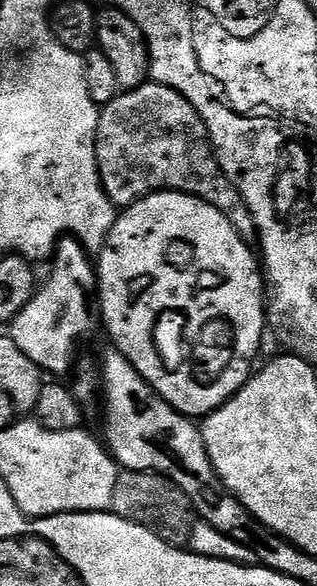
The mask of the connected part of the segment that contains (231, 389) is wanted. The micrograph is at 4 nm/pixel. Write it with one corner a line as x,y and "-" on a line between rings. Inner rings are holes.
163,189
147,193
125,207
115,217
106,243
97,251
96,306
100,311
101,325
102,322
106,325
106,330
114,341
113,349
123,354
134,365
136,372
144,376
147,384
181,414
205,416
217,406
222,406
250,378
252,363
259,357
262,333
268,330
268,298
264,293
264,274
260,269
259,259
255,251
253,254
250,250
253,250
251,243
245,242
238,229
212,204
194,194
186,194
183,190
-
163,307
183,309
192,316
203,314
205,310
218,310
235,319
243,347
240,348
240,360
231,367
226,377
203,389
185,381
177,369
167,372
167,359
152,340
155,317

